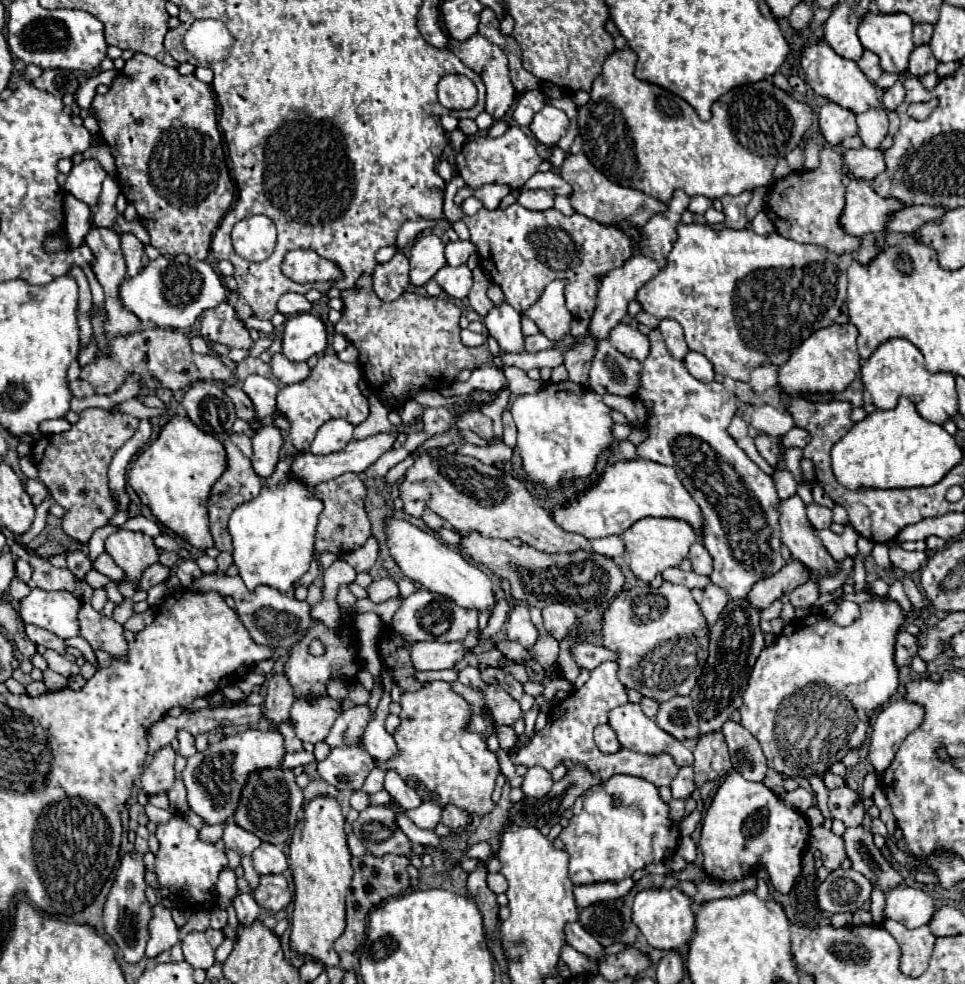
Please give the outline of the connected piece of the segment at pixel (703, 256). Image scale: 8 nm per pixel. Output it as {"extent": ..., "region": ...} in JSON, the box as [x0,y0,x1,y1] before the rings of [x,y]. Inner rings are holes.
{"extent":[634,223,876,381],"region":[[[680,223],[678,239],[666,257],[666,267],[662,267],[662,271],[658,271],[650,283],[644,283],[644,287],[638,289],[634,301],[642,305],[642,311],[652,313],[658,319],[676,319],[684,329],[688,349],[706,355],[718,375],[748,381],[752,367],[766,361],[776,365],[786,363],[792,351],[804,339],[808,339],[814,331],[832,325],[846,299],[846,269],[850,261],[856,259],[860,263],[868,263],[876,253],[876,235],[864,235],[860,249],[852,255],[834,257],[834,253],[824,247],[800,245],[792,239],[780,237],[778,233],[762,237],[752,229],[714,231],[700,223]]]}

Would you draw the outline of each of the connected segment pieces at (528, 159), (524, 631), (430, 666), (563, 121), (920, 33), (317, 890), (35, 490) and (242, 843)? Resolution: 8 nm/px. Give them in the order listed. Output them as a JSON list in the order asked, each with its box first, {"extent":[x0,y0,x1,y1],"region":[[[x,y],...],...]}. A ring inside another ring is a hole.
[{"extent":[456,127,542,189],"region":[[[510,127],[502,137],[475,137],[464,143],[456,155],[456,165],[460,169],[460,177],[468,187],[482,187],[486,183],[506,183],[512,189],[520,189],[526,179],[530,179],[538,165],[542,163],[540,155],[536,153],[536,139],[528,137],[520,127]]]},{"extent":[506,603,538,649],"region":[[[520,603],[520,605],[512,607],[512,611],[508,613],[508,621],[506,621],[506,635],[508,635],[506,639],[518,641],[526,649],[534,645],[534,641],[538,637],[538,629],[530,621],[530,611],[526,605]]]},{"extent":[410,641,466,671],"region":[[[422,641],[414,643],[410,651],[412,665],[418,671],[436,671],[436,669],[452,669],[464,657],[466,649],[462,643],[438,643],[438,641]]]},{"extent":[530,105,570,147],"region":[[[544,105],[542,111],[538,111],[534,115],[530,131],[534,133],[534,137],[540,143],[544,143],[548,147],[554,147],[560,141],[560,137],[566,135],[568,125],[570,125],[570,119],[568,119],[568,115],[562,109]]]},{"extent":[914,23,932,45],"region":[[[916,23],[914,25],[914,43],[922,45],[928,43],[932,37],[932,25],[930,23]]]},{"extent":[288,795,352,967],"region":[[[316,795],[304,809],[304,817],[296,825],[292,839],[290,839],[290,853],[288,853],[288,865],[292,869],[294,879],[294,913],[292,913],[292,935],[290,945],[300,955],[310,955],[314,959],[320,959],[326,967],[338,967],[340,959],[338,953],[332,949],[332,943],[344,933],[344,897],[352,881],[352,865],[350,865],[350,851],[346,845],[346,833],[344,833],[344,815],[338,799],[330,795]]]},{"extent":[26,479,48,507],"region":[[[28,479],[28,481],[26,481],[26,493],[30,495],[34,507],[38,507],[38,505],[48,497],[48,489],[46,489],[44,483],[38,481],[38,479]]]},{"extent":[224,823,262,855],"region":[[[228,823],[226,829],[224,829],[224,843],[228,849],[234,849],[238,851],[240,855],[252,855],[252,851],[262,843],[256,835],[244,831],[242,827],[238,827],[236,823]]]}]

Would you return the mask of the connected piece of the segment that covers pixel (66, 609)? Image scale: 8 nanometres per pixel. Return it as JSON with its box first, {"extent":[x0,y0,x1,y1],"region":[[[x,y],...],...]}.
{"extent":[20,589,82,639],"region":[[[32,589],[30,595],[20,599],[20,619],[38,625],[60,639],[80,635],[78,611],[82,601],[70,591],[44,591]]]}

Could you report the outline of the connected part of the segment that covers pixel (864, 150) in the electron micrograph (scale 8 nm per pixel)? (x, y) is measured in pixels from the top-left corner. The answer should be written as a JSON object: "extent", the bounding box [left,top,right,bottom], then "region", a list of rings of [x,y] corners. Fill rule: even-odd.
{"extent":[844,147,886,181],"region":[[[868,147],[846,149],[844,151],[844,165],[848,167],[848,171],[854,177],[868,179],[868,181],[886,169],[882,151],[880,149],[868,149]]]}

